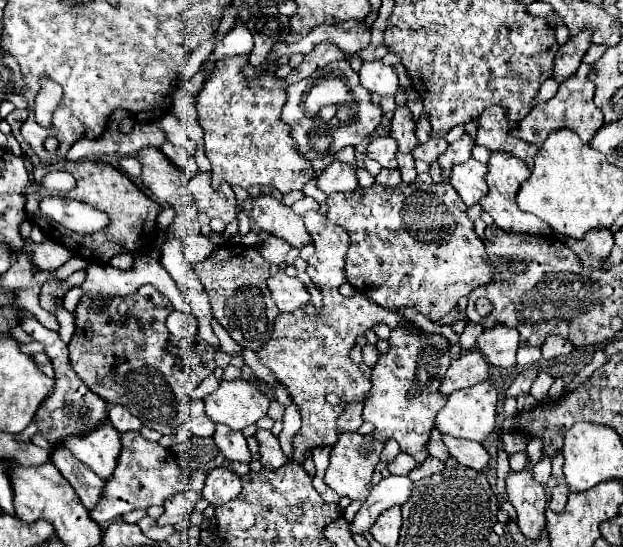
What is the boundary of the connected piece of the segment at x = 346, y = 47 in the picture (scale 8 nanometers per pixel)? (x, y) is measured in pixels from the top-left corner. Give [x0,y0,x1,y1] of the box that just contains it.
[266,22,370,62]

